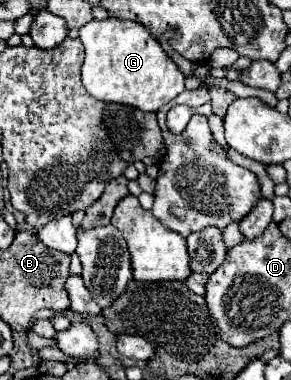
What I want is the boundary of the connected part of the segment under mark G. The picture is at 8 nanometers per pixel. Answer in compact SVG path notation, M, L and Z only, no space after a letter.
M92 20L80 28L86 46L82 82L88 94L102 102L126 104L144 112L158 112L184 90L184 74L166 56L162 46L144 26L132 20Z

